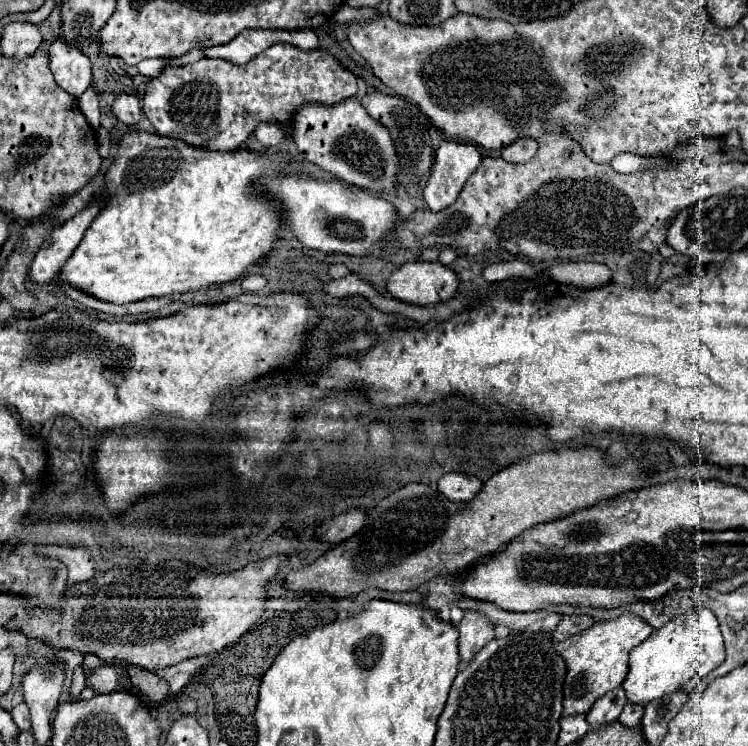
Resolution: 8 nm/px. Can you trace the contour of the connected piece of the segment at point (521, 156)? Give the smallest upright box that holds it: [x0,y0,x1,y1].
[502,137,538,163]

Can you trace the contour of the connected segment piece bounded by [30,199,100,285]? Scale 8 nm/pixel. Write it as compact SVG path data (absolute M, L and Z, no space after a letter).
M94 199L90 207L86 207L82 213L66 221L62 227L54 229L50 241L40 247L40 251L32 261L30 281L34 285L46 285L60 275L66 259L72 255L72 251L80 243L84 231L88 229L90 221L96 217L98 211L100 211L100 205L96 205L96 199Z

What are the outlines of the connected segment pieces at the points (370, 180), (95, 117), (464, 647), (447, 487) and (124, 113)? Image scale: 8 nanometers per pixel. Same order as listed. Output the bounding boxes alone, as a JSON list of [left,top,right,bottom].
[[290,97,400,191],[78,87,100,129],[458,611,494,663],[438,473,482,501],[112,93,140,125]]

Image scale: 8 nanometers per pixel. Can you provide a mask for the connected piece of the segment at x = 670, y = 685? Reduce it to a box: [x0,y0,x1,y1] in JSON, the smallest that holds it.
[624,607,724,705]

